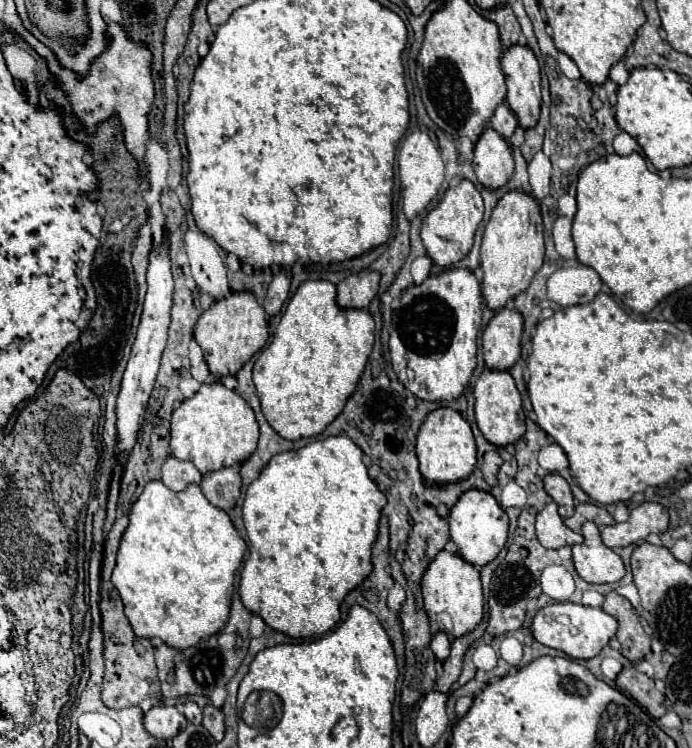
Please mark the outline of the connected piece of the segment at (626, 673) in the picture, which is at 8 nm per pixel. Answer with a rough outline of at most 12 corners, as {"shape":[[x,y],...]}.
{"shape":[[624,667],[616,685],[646,707],[666,713],[664,695],[646,673]]}

